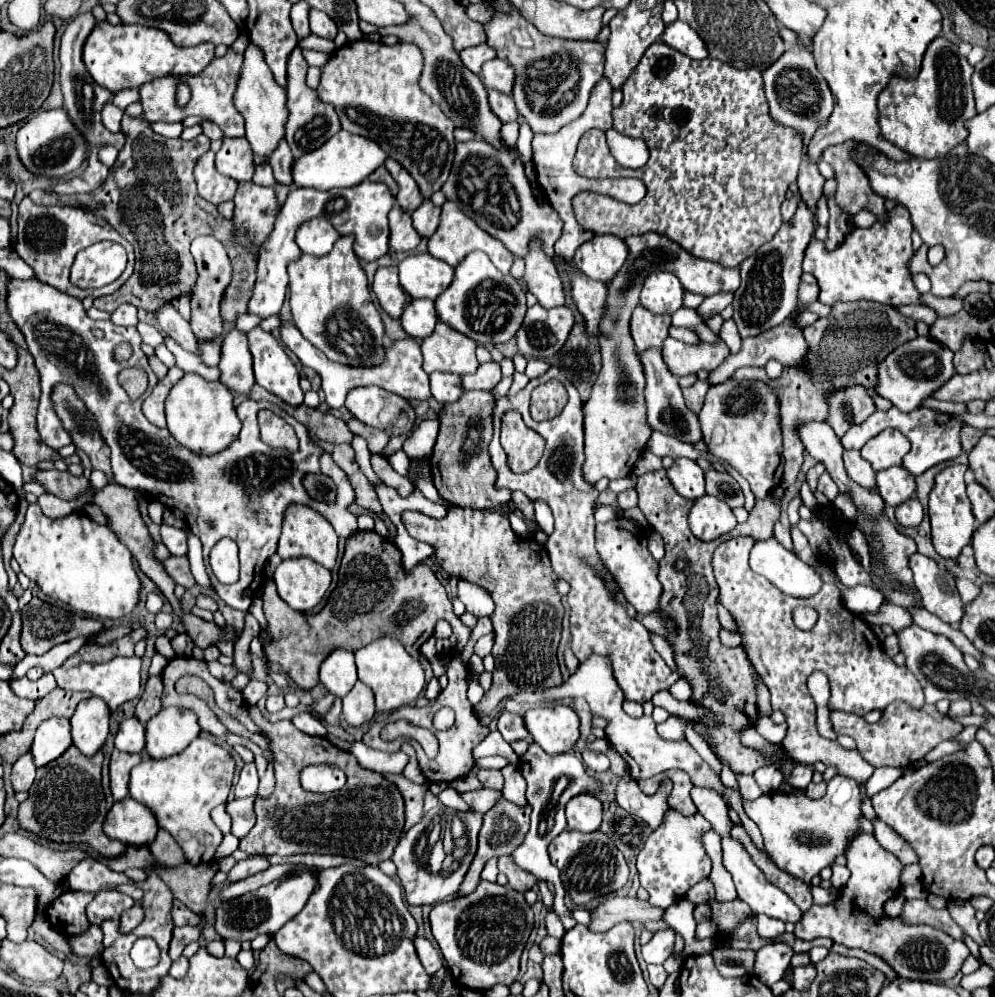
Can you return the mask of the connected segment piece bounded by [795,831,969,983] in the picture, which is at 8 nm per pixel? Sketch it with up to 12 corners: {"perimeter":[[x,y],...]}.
{"perimeter":[[869,833],[831,907],[795,925],[881,957],[901,979],[949,981],[969,949],[887,917],[903,865]]}

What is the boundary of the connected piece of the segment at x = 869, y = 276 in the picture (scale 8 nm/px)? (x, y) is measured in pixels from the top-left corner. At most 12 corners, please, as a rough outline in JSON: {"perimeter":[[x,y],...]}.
{"perimeter":[[909,211],[853,229],[813,239],[803,271],[819,301],[919,305],[907,263]]}

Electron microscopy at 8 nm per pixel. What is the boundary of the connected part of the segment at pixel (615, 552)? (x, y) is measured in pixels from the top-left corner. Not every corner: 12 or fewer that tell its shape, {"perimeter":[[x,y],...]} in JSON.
{"perimeter":[[597,523],[597,553],[641,615],[661,597],[647,533]]}

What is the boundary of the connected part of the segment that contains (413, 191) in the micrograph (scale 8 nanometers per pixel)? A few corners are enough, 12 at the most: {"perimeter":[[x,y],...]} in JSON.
{"perimeter":[[397,163],[385,167],[399,185],[397,203],[413,213],[421,203],[415,179]]}

